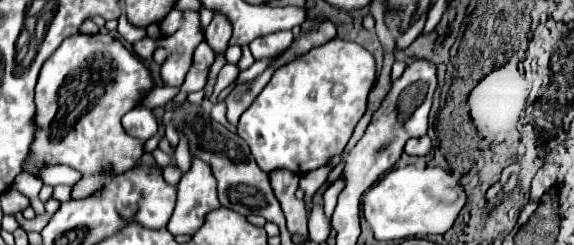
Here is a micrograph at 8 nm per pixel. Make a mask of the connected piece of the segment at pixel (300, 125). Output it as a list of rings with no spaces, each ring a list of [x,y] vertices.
[[[333,38],[327,44],[317,46],[293,62],[281,66],[255,98],[255,102],[243,112],[237,134],[249,144],[251,154],[261,170],[273,172],[277,168],[285,168],[295,174],[305,174],[325,166],[333,154],[339,154],[347,146],[357,122],[367,110],[367,94],[375,80],[377,68],[373,54],[355,42]]]

